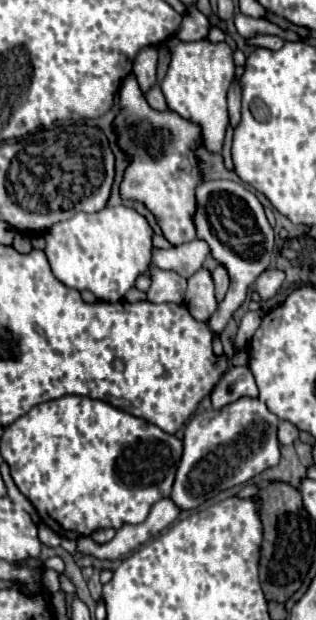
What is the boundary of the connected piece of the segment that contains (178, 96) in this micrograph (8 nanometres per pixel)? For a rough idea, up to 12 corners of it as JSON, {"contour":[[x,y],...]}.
{"contour":[[223,43],[163,47],[171,63],[161,81],[169,109],[203,129],[221,151],[233,51]]}

